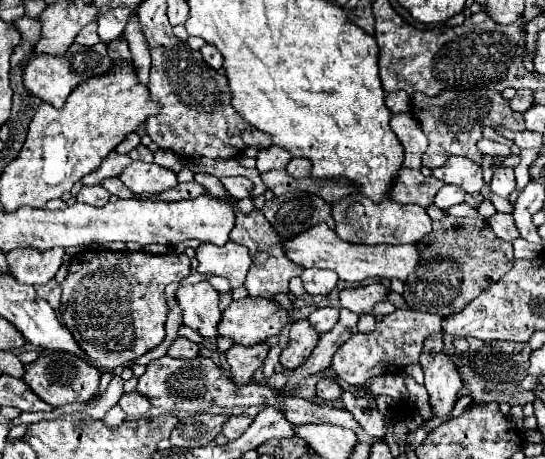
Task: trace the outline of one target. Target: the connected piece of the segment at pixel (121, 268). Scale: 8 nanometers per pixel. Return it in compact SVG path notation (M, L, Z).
M86 250L70 260L68 276L62 282L62 324L70 328L72 336L82 344L82 350L104 368L118 368L130 360L146 354L166 338L166 296L164 288L190 274L190 258L182 254L148 254L148 252L112 252L112 250Z

